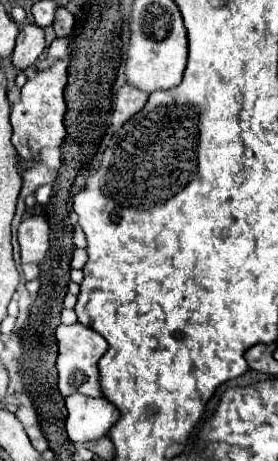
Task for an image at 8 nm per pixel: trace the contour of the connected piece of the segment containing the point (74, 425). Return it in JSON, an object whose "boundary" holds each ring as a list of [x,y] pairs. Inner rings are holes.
{"boundary":[[[73,393],[65,397],[67,419],[65,429],[73,443],[91,441],[107,435],[111,425],[117,421],[119,411],[105,397],[93,399],[81,393]]]}

